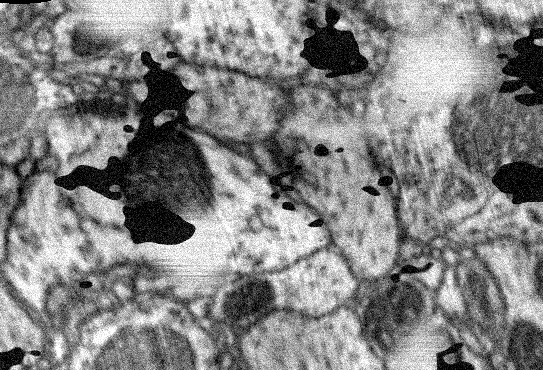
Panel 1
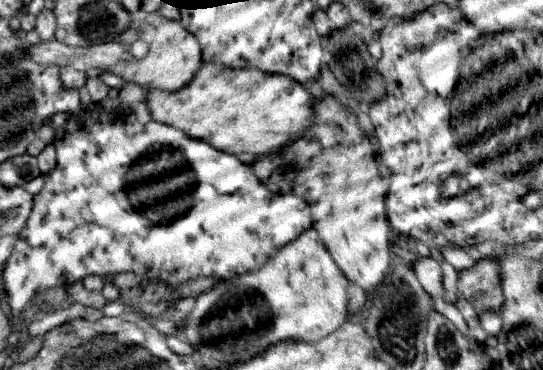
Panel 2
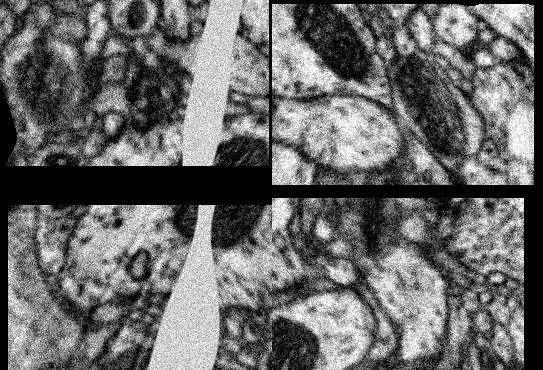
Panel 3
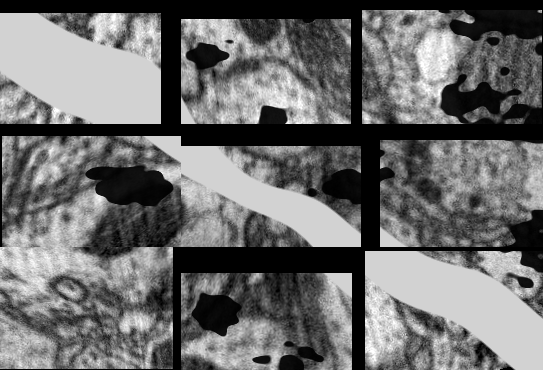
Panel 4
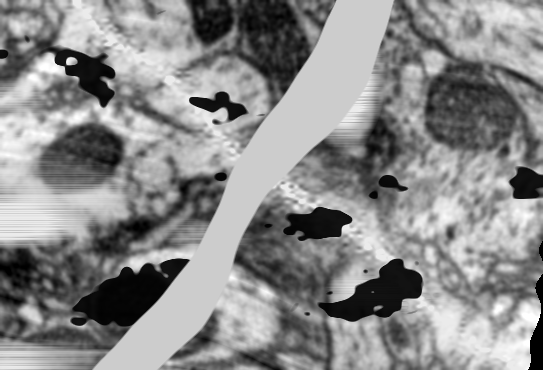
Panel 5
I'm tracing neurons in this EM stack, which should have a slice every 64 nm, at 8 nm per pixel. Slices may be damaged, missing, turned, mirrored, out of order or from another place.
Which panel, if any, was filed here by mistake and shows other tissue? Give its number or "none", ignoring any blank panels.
none

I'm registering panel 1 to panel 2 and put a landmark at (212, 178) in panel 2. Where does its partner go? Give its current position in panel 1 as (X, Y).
(223, 171)

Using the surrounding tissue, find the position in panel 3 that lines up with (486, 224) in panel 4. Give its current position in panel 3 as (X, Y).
(509, 280)

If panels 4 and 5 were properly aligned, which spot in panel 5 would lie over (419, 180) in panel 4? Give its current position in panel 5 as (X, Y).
(361, 193)

